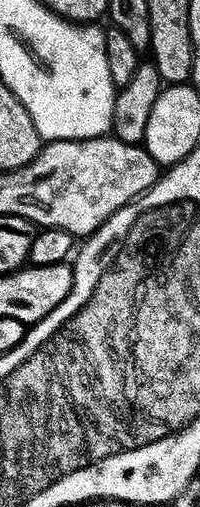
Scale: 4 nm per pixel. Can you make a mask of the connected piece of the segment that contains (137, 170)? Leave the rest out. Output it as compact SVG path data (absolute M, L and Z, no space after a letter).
M116 137L103 139L76 139L75 141L59 141L49 143L49 155L33 167L33 171L25 171L25 175L17 175L17 211L21 211L19 218L32 220L36 211L45 216L40 226L55 231L65 231L72 235L74 240L84 241L96 231L119 209L131 205L136 199L148 193L163 174L163 167L152 159L144 146L136 143L124 143Z

